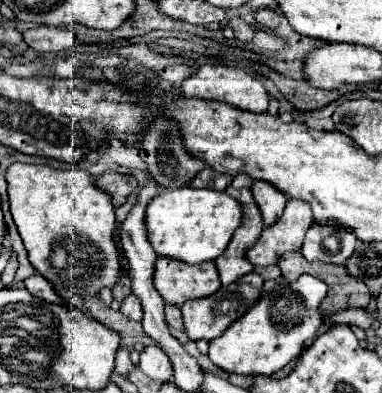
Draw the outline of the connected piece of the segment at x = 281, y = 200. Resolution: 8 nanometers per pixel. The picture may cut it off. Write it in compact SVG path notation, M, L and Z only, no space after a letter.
M253 182L251 192L253 192L253 198L261 210L263 224L271 226L273 222L277 222L277 218L281 218L283 208L287 204L287 196L279 194L279 190L269 186L267 182Z

